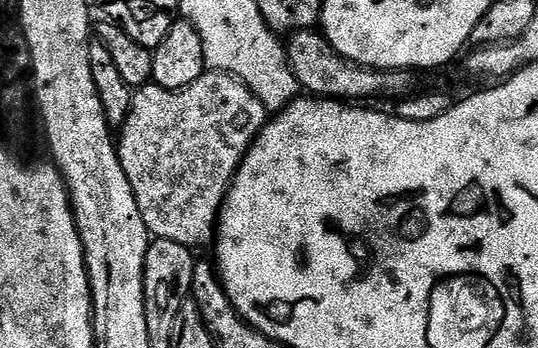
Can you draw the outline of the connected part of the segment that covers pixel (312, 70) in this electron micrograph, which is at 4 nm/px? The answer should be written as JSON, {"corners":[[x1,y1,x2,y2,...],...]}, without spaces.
{"corners":[[319,30,294,31,287,36,286,50,288,64,298,77,301,88,309,96,322,99,339,99,341,101,372,101,379,95,396,95,407,97,413,94,416,79,411,70,379,71,373,67,363,67,346,57,342,57]]}

